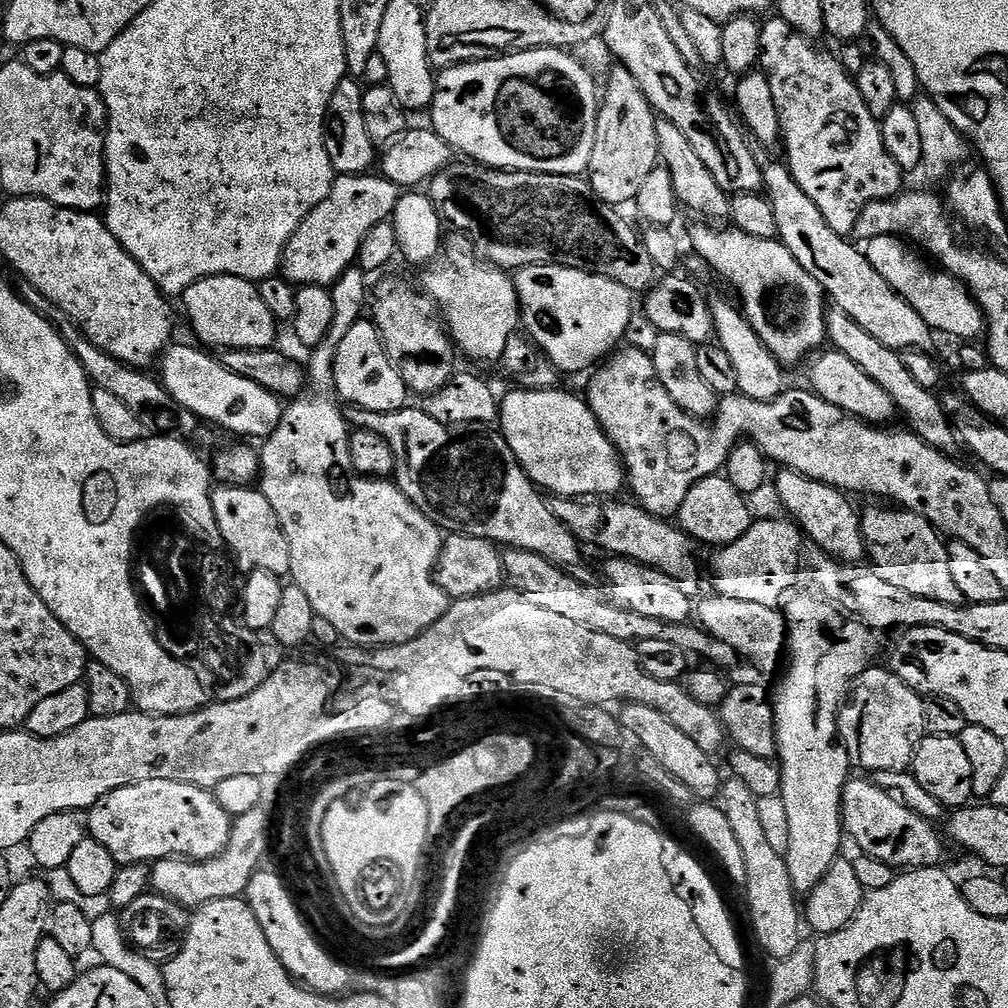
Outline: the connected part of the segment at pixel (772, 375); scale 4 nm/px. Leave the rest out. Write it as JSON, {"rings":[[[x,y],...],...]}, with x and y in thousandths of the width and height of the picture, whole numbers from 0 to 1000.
{"rings":[[[708,292],[702,294],[708,337],[716,347],[720,347],[728,363],[728,371],[732,371],[733,392],[743,393],[749,397],[766,397],[770,393],[778,392],[780,388],[779,366],[770,356],[769,351],[758,342],[756,335],[752,335],[748,323],[744,323],[737,309],[727,299],[726,302],[718,294],[708,294]]]}

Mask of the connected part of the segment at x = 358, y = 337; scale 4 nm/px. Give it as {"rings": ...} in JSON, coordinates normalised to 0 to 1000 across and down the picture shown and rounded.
{"rings":[[[359,315],[347,326],[347,331],[343,331],[343,335],[339,335],[339,343],[335,343],[333,348],[333,379],[331,385],[332,388],[337,388],[338,394],[336,393],[336,396],[338,398],[346,397],[344,400],[348,404],[367,407],[368,409],[390,409],[406,400],[407,390],[403,379],[399,379],[395,367],[391,367],[391,363],[381,346],[377,328],[373,326],[373,322],[368,316]]]}

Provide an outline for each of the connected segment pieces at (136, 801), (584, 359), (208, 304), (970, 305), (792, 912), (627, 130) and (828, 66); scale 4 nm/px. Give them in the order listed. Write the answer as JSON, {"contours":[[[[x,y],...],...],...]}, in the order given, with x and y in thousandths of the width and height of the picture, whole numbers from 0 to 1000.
{"contours":[[[[142,774],[105,788],[85,806],[85,821],[120,857],[145,857],[171,850],[195,855],[221,845],[230,827],[231,811],[205,782],[176,774]]],[[[528,262],[511,271],[510,289],[516,300],[519,328],[524,328],[544,352],[543,360],[560,369],[582,370],[612,348],[629,311],[629,294],[621,284],[578,266]]],[[[205,274],[183,289],[181,301],[195,335],[199,337],[195,338],[207,346],[270,345],[273,342],[276,318],[260,301],[257,285],[249,278],[235,274]]],[[[869,232],[864,236],[866,238],[859,245],[863,264],[867,264],[867,268],[871,268],[871,272],[883,280],[891,293],[899,296],[899,300],[911,308],[911,312],[915,312],[915,319],[919,319],[926,327],[933,328],[934,325],[938,332],[949,333],[952,339],[964,339],[977,332],[976,310],[954,279],[926,264],[908,245],[902,244],[892,234]]],[[[719,773],[714,779],[712,800],[716,808],[724,812],[732,839],[736,839],[736,851],[740,851],[740,875],[736,885],[742,888],[742,905],[746,908],[746,925],[750,933],[766,947],[767,953],[784,950],[796,935],[796,897],[784,875],[782,854],[760,831],[756,815],[752,813],[752,793],[736,774]]],[[[608,64],[591,115],[589,149],[581,172],[591,194],[607,205],[628,201],[638,178],[653,165],[652,118],[632,78],[620,66]]],[[[767,18],[757,21],[754,29],[753,70],[764,81],[764,93],[768,93],[768,105],[774,118],[776,147],[782,150],[780,162],[788,181],[796,185],[796,192],[815,208],[815,216],[823,228],[832,234],[844,235],[849,222],[854,221],[853,213],[863,200],[884,198],[893,193],[898,186],[898,172],[894,171],[891,161],[879,153],[879,141],[875,141],[873,120],[859,109],[855,93],[851,93],[846,72],[837,68],[837,63],[829,56],[810,48],[809,39],[797,36],[788,26],[778,20]]]]}

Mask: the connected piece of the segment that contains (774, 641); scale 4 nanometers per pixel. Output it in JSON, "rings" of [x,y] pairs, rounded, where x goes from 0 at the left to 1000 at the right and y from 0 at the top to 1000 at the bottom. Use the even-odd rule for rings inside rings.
{"rings":[[[733,589],[702,591],[688,603],[689,614],[693,622],[710,635],[715,635],[726,643],[731,652],[743,655],[754,667],[766,667],[770,658],[775,658],[780,647],[780,631],[776,626],[776,611],[773,606],[764,609],[758,605],[758,599],[752,601],[752,593],[739,593]]]}

